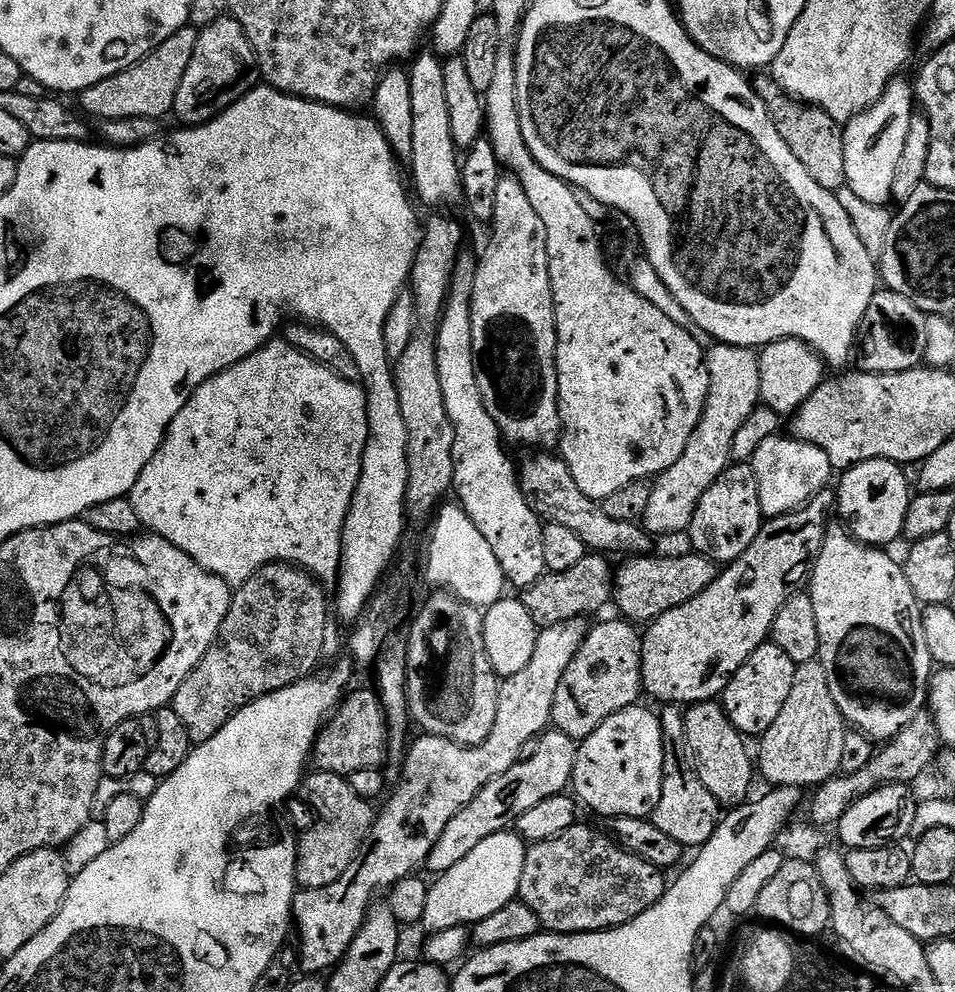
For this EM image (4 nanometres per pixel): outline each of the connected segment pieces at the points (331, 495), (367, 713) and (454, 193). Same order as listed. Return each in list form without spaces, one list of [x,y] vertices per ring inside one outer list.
[[[273,338],[254,354],[242,358],[234,366],[211,376],[202,386],[194,390],[194,394],[178,410],[174,422],[170,422],[164,434],[164,442],[160,449],[146,462],[146,470],[138,474],[138,482],[134,482],[130,499],[134,510],[138,513],[141,525],[161,536],[166,542],[178,546],[198,566],[202,566],[210,574],[222,578],[229,586],[244,584],[258,570],[268,564],[295,564],[310,575],[315,576],[325,586],[335,585],[340,574],[340,555],[342,554],[342,534],[346,526],[346,514],[352,505],[354,490],[358,486],[358,478],[362,474],[362,454],[368,441],[368,397],[359,383],[334,374],[326,366],[314,362],[306,354],[294,350],[283,338]]]
[[[371,687],[349,691],[338,711],[325,723],[312,748],[311,763],[319,771],[348,777],[358,770],[383,769],[388,751],[388,720],[380,705],[380,697]]]
[[[424,50],[411,61],[412,68],[407,69],[410,78],[410,103],[412,104],[412,149],[410,149],[410,167],[412,167],[412,184],[414,196],[421,205],[429,204],[432,210],[440,210],[443,204],[460,204],[464,198],[462,178],[460,177],[461,153],[450,134],[450,110],[446,107],[446,74],[441,57],[431,50]]]

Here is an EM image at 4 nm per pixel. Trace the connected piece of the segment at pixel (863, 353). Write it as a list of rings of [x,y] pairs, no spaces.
[[[878,290],[866,310],[858,333],[858,356],[861,372],[905,372],[921,367],[926,354],[926,322],[928,316],[914,306],[910,298],[897,292]]]

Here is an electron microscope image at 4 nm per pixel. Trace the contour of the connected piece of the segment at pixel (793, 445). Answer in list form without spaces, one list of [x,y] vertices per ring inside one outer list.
[[[791,434],[766,438],[766,442],[762,442],[752,455],[750,463],[758,478],[758,502],[762,502],[762,514],[766,518],[793,512],[795,508],[807,504],[816,493],[829,487],[828,479],[834,475],[830,458],[826,458],[818,446],[797,440]]]

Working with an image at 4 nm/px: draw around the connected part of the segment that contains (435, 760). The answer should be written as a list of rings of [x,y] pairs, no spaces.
[[[581,618],[537,631],[534,655],[526,670],[501,683],[498,718],[494,718],[494,730],[490,730],[486,742],[467,748],[431,734],[420,734],[416,741],[411,741],[402,760],[404,769],[400,772],[400,781],[392,797],[391,792],[387,797],[384,812],[382,808],[372,823],[366,842],[362,842],[358,854],[346,866],[346,874],[338,882],[330,882],[330,886],[297,891],[292,900],[294,932],[300,935],[300,968],[305,973],[324,974],[339,964],[350,942],[354,942],[368,907],[379,897],[376,895],[423,869],[434,850],[434,842],[438,842],[450,818],[491,780],[517,764],[525,755],[526,742],[537,739],[551,725],[554,694],[558,694],[562,674],[574,662],[574,654],[578,654],[587,638],[589,627],[589,621]]]

